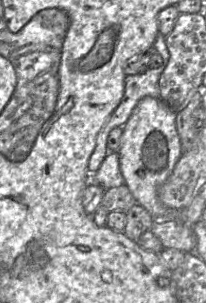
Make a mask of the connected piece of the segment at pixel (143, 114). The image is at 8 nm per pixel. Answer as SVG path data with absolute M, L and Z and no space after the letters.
M146 96L134 108L122 127L119 156L125 185L136 203L145 208L155 220L179 220L181 209L165 206L158 197L159 187L168 179L181 156L181 143L175 123L176 112L160 98Z

